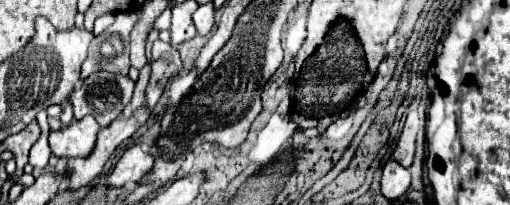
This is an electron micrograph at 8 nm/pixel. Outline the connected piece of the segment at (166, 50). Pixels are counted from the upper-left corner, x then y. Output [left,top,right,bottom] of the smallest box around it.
[145,39,183,109]

